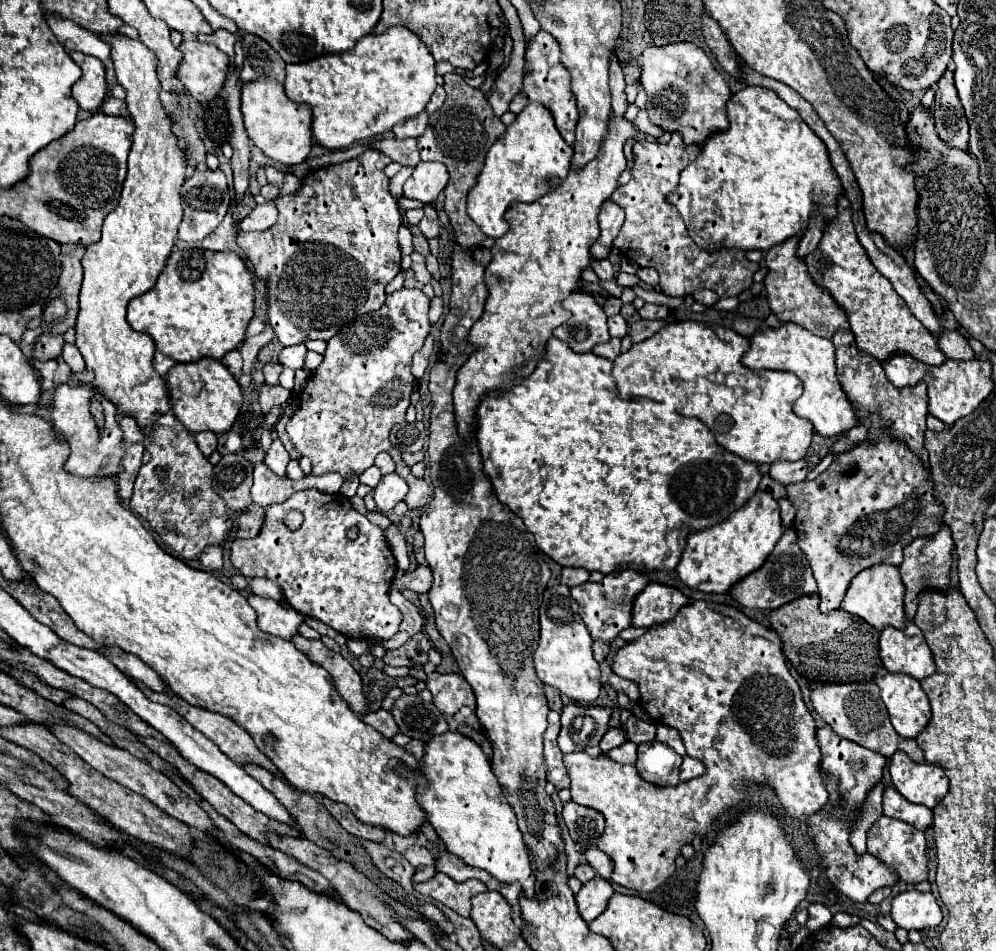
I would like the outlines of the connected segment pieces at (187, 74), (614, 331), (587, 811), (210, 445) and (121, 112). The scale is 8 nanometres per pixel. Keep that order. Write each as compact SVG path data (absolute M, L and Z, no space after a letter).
M183 40L179 50L183 52L183 60L177 68L177 78L181 80L181 84L199 102L213 100L219 94L219 90L223 88L225 72L227 72L227 66L229 66L227 54L221 52L215 44L205 44L205 42L199 42L199 40Z
M621 314L611 316L611 318L607 320L607 324L609 324L609 334L611 334L611 336L623 338L623 336L627 334L627 322L625 322L625 318L623 318Z
M567 802L563 806L563 820L565 820L575 844L579 844L583 850L597 846L597 840L605 828L603 814L599 814L593 808L587 808L587 806Z
M199 432L195 434L195 442L199 446L199 450L203 452L203 456L211 456L217 448L217 436L213 432Z
M107 98L103 102L103 112L105 114L111 114L111 116L123 116L123 118L129 118L129 112L125 108L125 102L123 100L115 100L115 98Z

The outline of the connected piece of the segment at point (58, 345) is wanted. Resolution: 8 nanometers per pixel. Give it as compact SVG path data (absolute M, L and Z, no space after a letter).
M45 332L41 334L35 344L33 344L33 358L39 360L39 362L47 362L47 360L53 360L61 354L61 348L63 348L65 340L61 334L53 334L53 332Z

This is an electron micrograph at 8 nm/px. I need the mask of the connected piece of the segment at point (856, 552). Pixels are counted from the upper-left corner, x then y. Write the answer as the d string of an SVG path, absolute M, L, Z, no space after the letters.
M885 434L879 444L863 442L851 452L837 456L815 480L791 484L787 486L787 492L797 510L793 528L797 532L797 544L805 552L815 574L821 612L831 612L841 606L849 582L863 568L871 568L875 564L899 566L903 562L903 548L915 538L933 536L943 522L943 506L933 496L931 472L903 442L887 438Z

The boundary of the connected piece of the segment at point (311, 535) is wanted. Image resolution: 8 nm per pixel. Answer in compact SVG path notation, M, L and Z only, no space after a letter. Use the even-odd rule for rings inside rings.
M303 490L295 492L283 504L271 504L265 508L265 522L259 536L249 540L233 540L231 542L231 564L239 570L239 574L247 578L263 576L277 582L285 594L285 600L291 608L295 608L303 616L311 616L337 630L345 638L381 638L387 640L395 636L401 624L401 612L397 606L389 602L389 590L393 576L397 572L397 562L385 544L383 530L371 524L365 516L361 516L343 494L325 494L319 490ZM289 510L299 510L305 516L305 522L299 530L291 532L283 524L283 516ZM351 526L359 528L357 540L347 540L347 530Z

